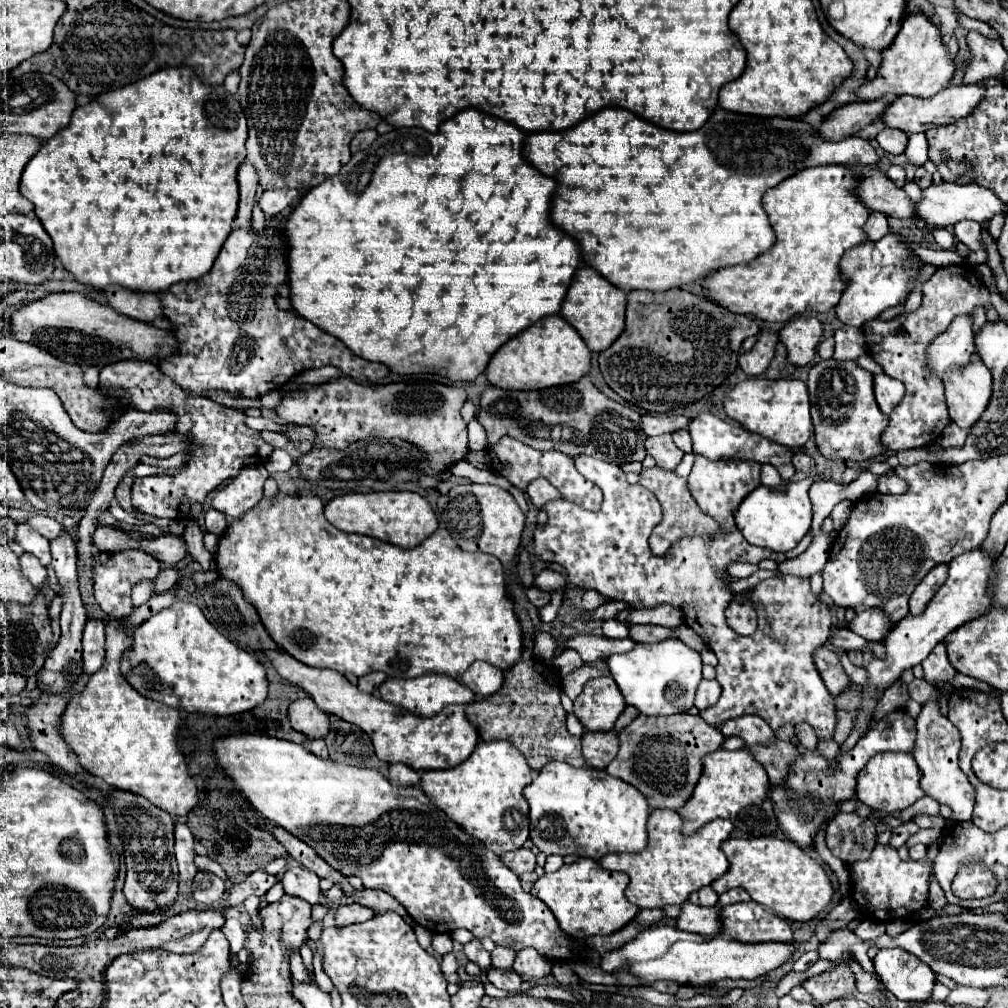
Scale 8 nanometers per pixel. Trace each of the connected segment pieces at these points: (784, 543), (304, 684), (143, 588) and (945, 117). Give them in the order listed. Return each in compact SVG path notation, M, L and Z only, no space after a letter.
M825 471L823 475L811 475L803 481L797 481L797 483L781 483L777 487L757 487L757 491L751 491L737 515L735 515L735 523L737 523L737 529L743 533L743 537L751 543L751 545L757 545L757 547L767 547L771 551L781 551L781 553L787 553L789 549L797 547L797 543L807 535L809 527L811 527L811 501L809 501L809 487L815 483L815 481L829 481L831 475Z
M265 651L265 655L273 663L275 671L283 679L301 687L317 703L317 707L321 711L333 713L333 715L341 717L343 721L349 721L349 723L365 729L371 743L375 745L375 755L389 765L405 763L417 771L451 769L451 767L463 763L473 753L473 749L479 741L477 729L469 723L463 705L443 707L441 713L427 717L427 719L411 715L411 713L403 715L401 707L389 705L375 695L361 693L355 685L351 685L337 671L307 667L305 663L299 663L297 659L289 657L287 653L281 653L281 651Z
M143 579L141 583L137 583L137 587L133 587L133 607L145 605L153 595L155 595L153 593L153 581Z
M955 85L955 87L945 87L945 91L939 91L937 95L929 97L929 99L917 99L917 97L897 97L881 115L885 127L893 127L893 129L901 129L905 133L925 133L931 127L937 125L949 125L953 123L953 119L961 119L965 115L969 115L977 103L983 99L985 87L981 85Z

